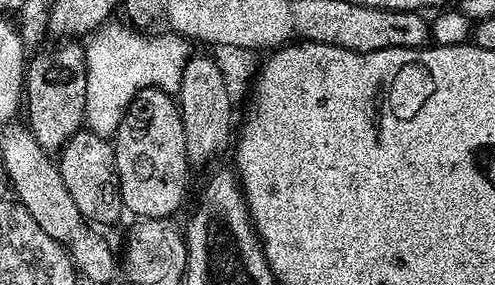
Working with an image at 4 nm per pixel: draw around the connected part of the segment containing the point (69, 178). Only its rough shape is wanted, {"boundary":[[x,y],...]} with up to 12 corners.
{"boundary":[[91,131],[60,150],[62,183],[85,221],[125,216],[116,150]]}

